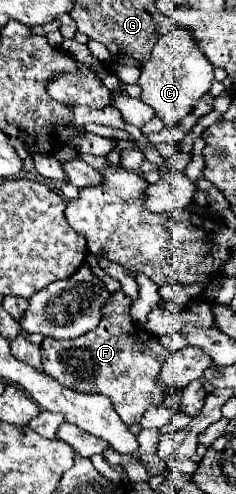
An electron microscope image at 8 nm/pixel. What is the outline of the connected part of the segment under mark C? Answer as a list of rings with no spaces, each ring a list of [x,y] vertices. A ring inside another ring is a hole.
[[[180,26],[170,34],[158,38],[150,60],[146,62],[146,66],[142,66],[138,80],[138,86],[142,88],[140,100],[154,108],[164,126],[174,126],[194,110],[196,102],[210,90],[212,80],[214,66],[210,66],[208,58],[202,54],[202,50],[198,50],[198,44],[194,42],[194,38],[190,38],[190,32]]]

